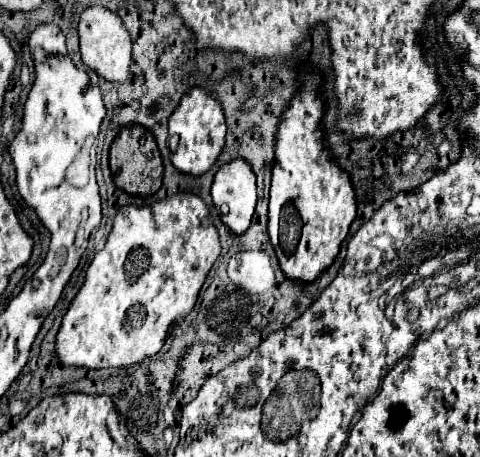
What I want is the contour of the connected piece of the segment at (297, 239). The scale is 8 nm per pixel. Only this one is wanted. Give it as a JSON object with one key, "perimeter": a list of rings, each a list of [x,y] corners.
{"perimeter":[[[308,72],[302,78],[302,90],[292,98],[284,120],[276,134],[276,164],[272,168],[270,188],[270,212],[268,212],[268,234],[276,250],[284,276],[292,282],[314,282],[340,252],[344,238],[348,236],[350,224],[356,218],[356,196],[350,184],[350,176],[338,168],[326,148],[324,132],[320,130],[320,118],[324,114],[324,100],[320,98],[320,76]]]}

